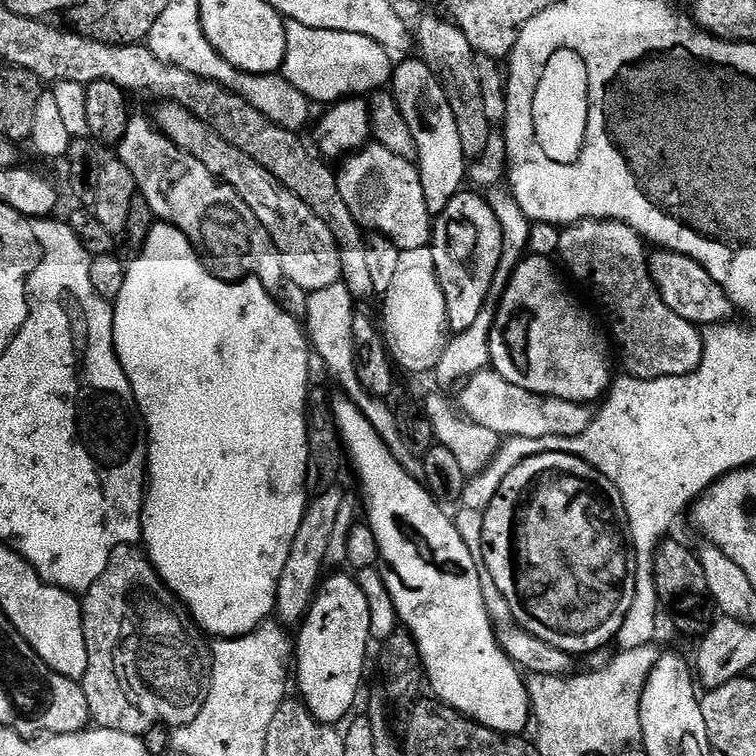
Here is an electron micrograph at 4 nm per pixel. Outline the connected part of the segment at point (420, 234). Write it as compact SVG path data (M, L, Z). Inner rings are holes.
M369 142L341 164L336 178L338 190L342 190L342 202L346 202L361 228L384 235L401 252L431 245L434 216L426 206L420 169L413 161L398 158L386 146Z

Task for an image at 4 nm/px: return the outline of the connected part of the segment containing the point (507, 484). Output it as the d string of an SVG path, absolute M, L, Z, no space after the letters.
M543 452L537 456L531 456L522 461L514 470L510 470L508 479L502 482L502 486L492 497L490 506L482 513L484 529L480 532L480 540L484 543L484 552L492 556L486 564L486 576L497 588L499 595L508 604L511 619L519 627L525 628L530 634L534 634L542 642L550 646L558 646L558 650L573 654L591 654L607 649L608 643L612 644L617 639L620 627L630 612L630 606L635 594L635 550L632 548L632 537L628 535L628 515L623 506L620 492L598 470L594 470L584 460L572 456L569 452Z

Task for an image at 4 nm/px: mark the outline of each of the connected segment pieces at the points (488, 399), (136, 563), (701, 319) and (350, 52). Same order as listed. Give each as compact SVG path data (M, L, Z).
M491 370L476 373L468 378L459 392L460 404L469 421L482 428L494 430L502 438L524 437L537 440L550 436L574 437L589 427L593 417L587 405L522 390L522 386L506 382L502 374Z
M123 544L114 550L102 578L90 586L88 592L83 593L82 607L84 610L84 633L86 634L86 646L88 647L88 669L83 678L84 693L88 699L88 705L92 711L92 720L99 727L109 728L125 732L131 736L140 736L148 732L156 724L167 724L179 726L190 723L202 710L202 706L208 700L208 691L212 685L212 657L210 655L210 644L202 635L201 629L196 626L188 628L189 621L183 615L179 616L172 607L177 607L178 601L174 593L165 586L162 578L156 573L156 567L148 561L148 553L143 547L135 544Z
M656 250L651 253L648 269L666 306L670 306L678 318L686 318L686 322L697 326L723 324L733 319L734 305L726 290L722 290L722 286L714 282L714 278L710 278L708 271L694 258L683 256L680 252Z
M288 20L285 28L287 48L282 75L313 103L333 104L343 99L366 96L383 85L382 79L385 81L392 77L394 62L391 55L380 43L365 35L318 30L293 20Z

